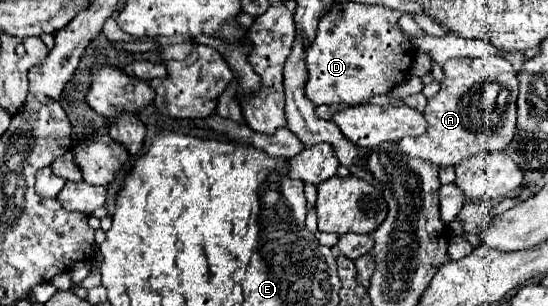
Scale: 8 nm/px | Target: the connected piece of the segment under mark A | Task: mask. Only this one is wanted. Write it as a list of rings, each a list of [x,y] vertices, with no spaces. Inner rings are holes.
[[[483,55],[473,59],[469,57],[449,59],[443,65],[441,89],[435,97],[427,101],[427,109],[423,111],[429,123],[427,131],[419,137],[403,137],[399,141],[399,149],[405,155],[431,161],[437,167],[457,165],[465,157],[477,155],[483,149],[503,149],[513,139],[513,133],[515,133],[517,89],[519,89],[519,81],[511,63],[499,55]],[[489,83],[499,85],[501,91],[495,99],[493,109],[485,113],[481,109],[481,99]],[[473,107],[477,107],[477,113],[473,113]]]

